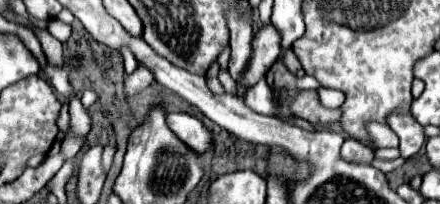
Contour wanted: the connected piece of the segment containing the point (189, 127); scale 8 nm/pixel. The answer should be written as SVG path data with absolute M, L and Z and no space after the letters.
M171 112L167 114L167 126L193 150L205 152L211 146L211 132L195 118L183 112Z

